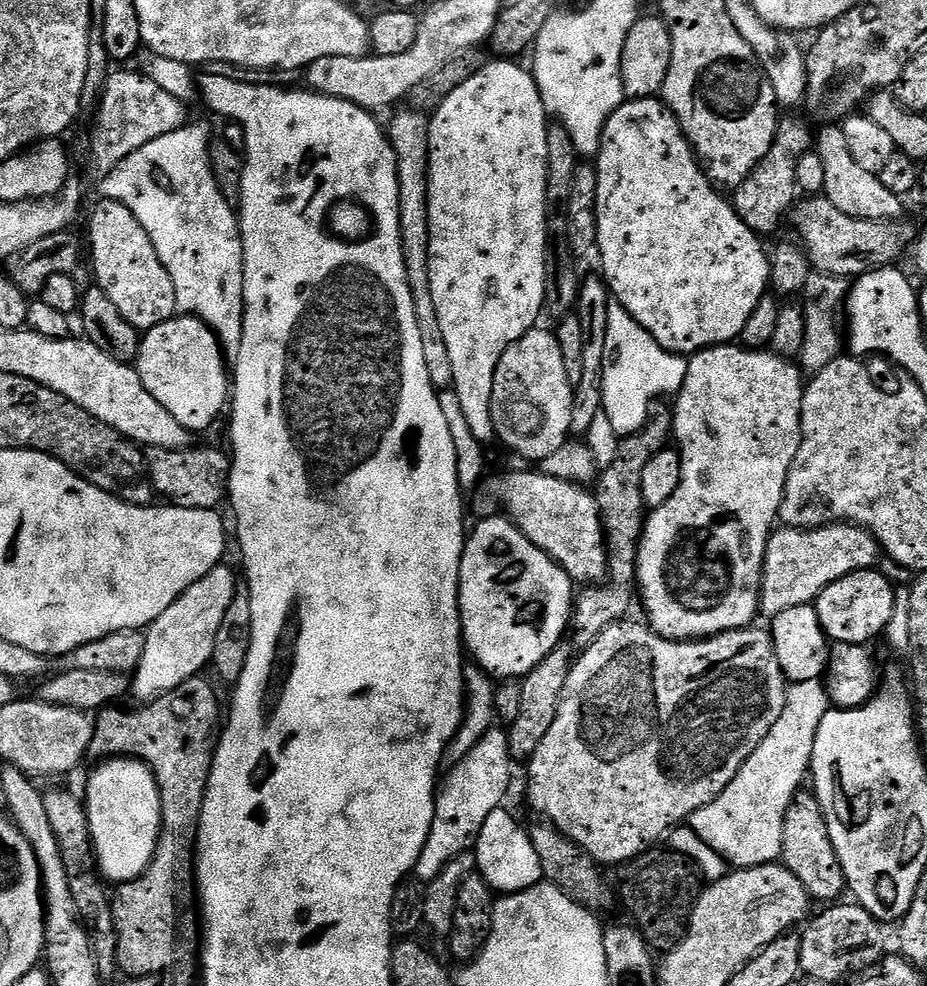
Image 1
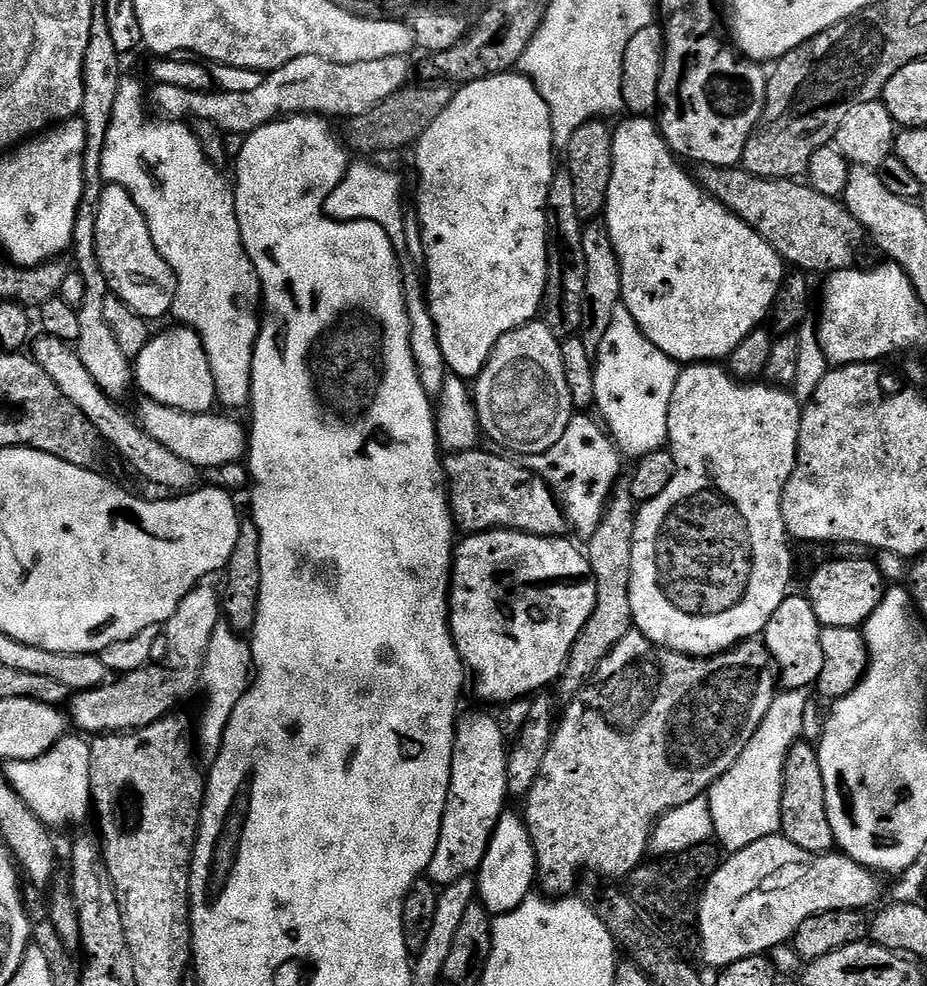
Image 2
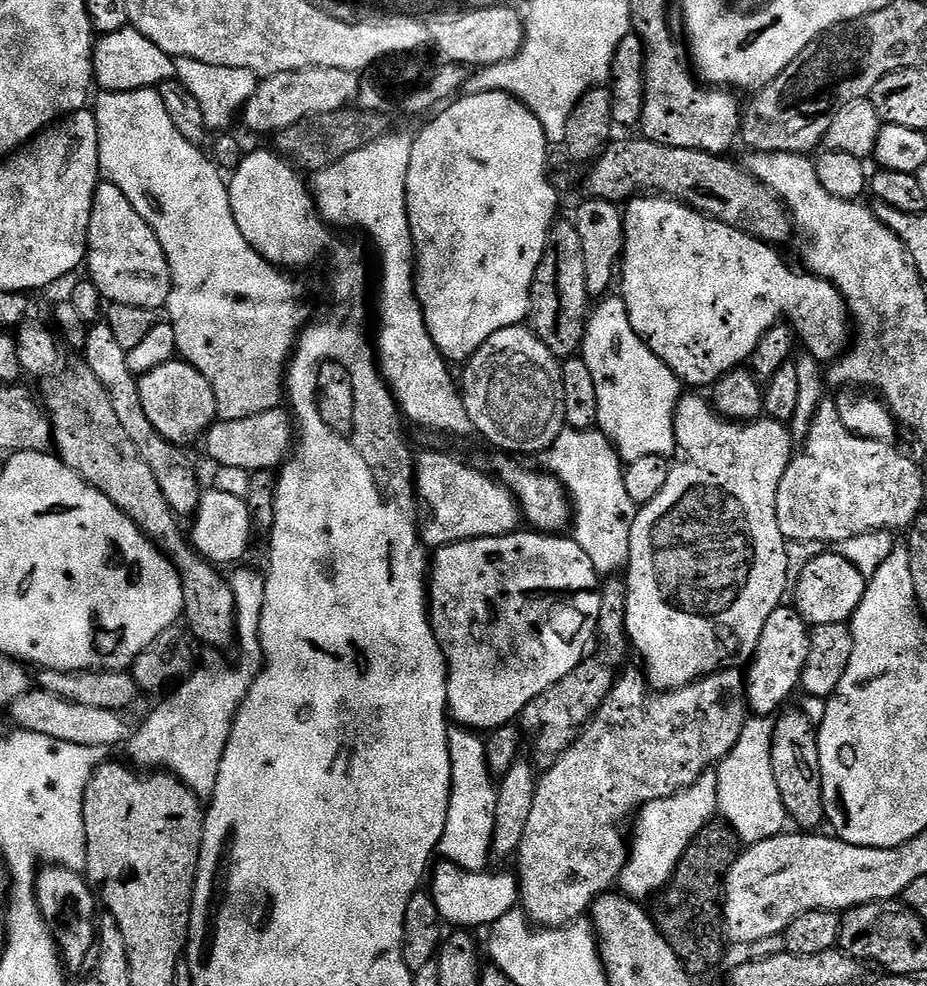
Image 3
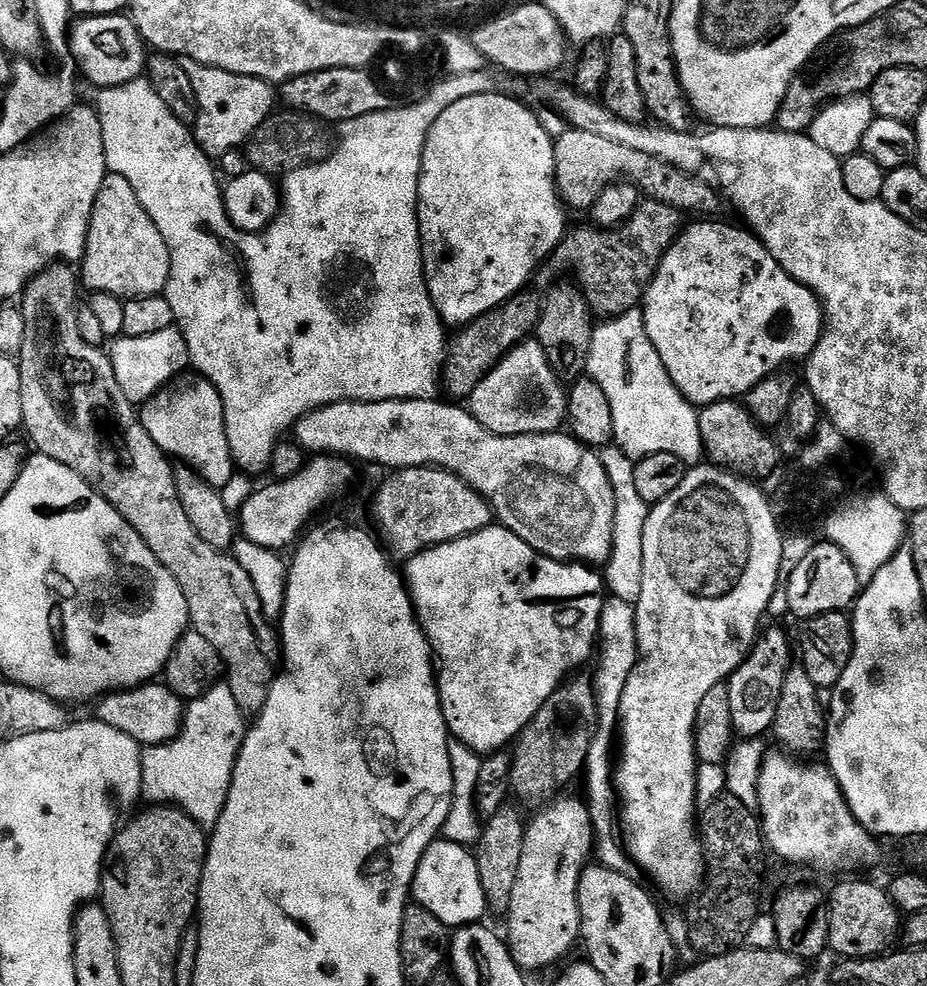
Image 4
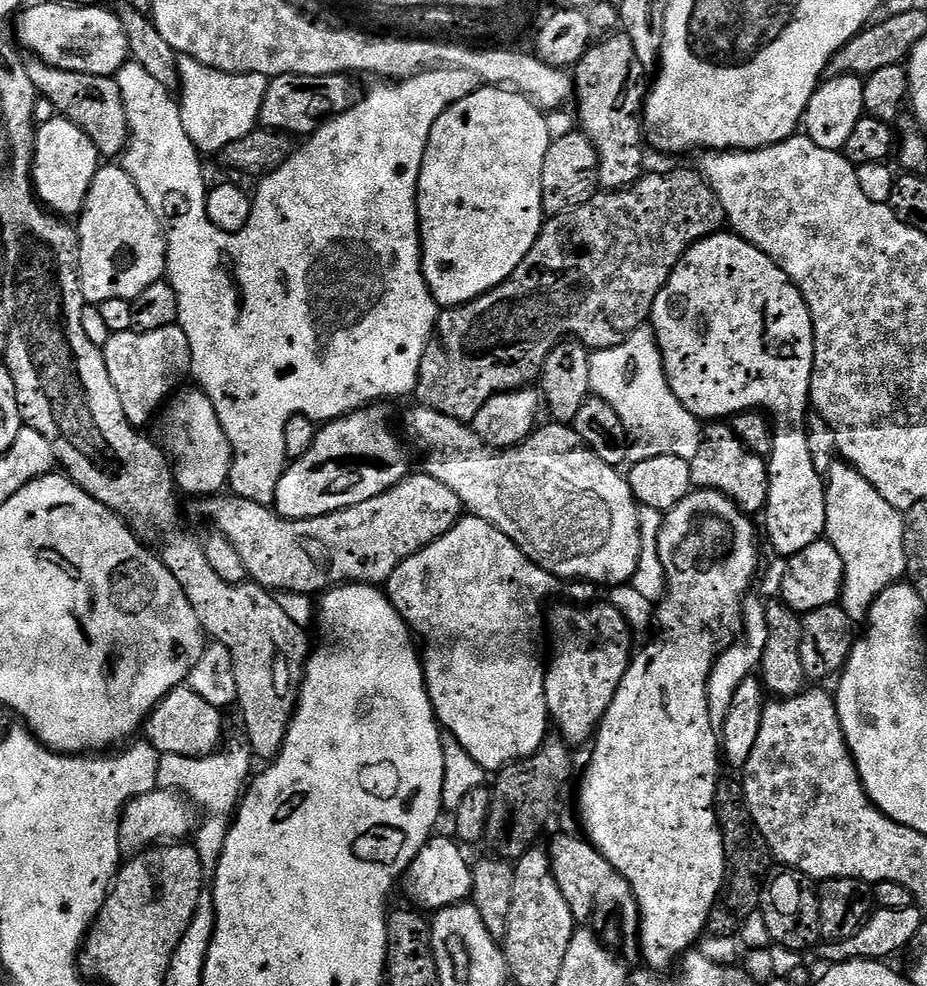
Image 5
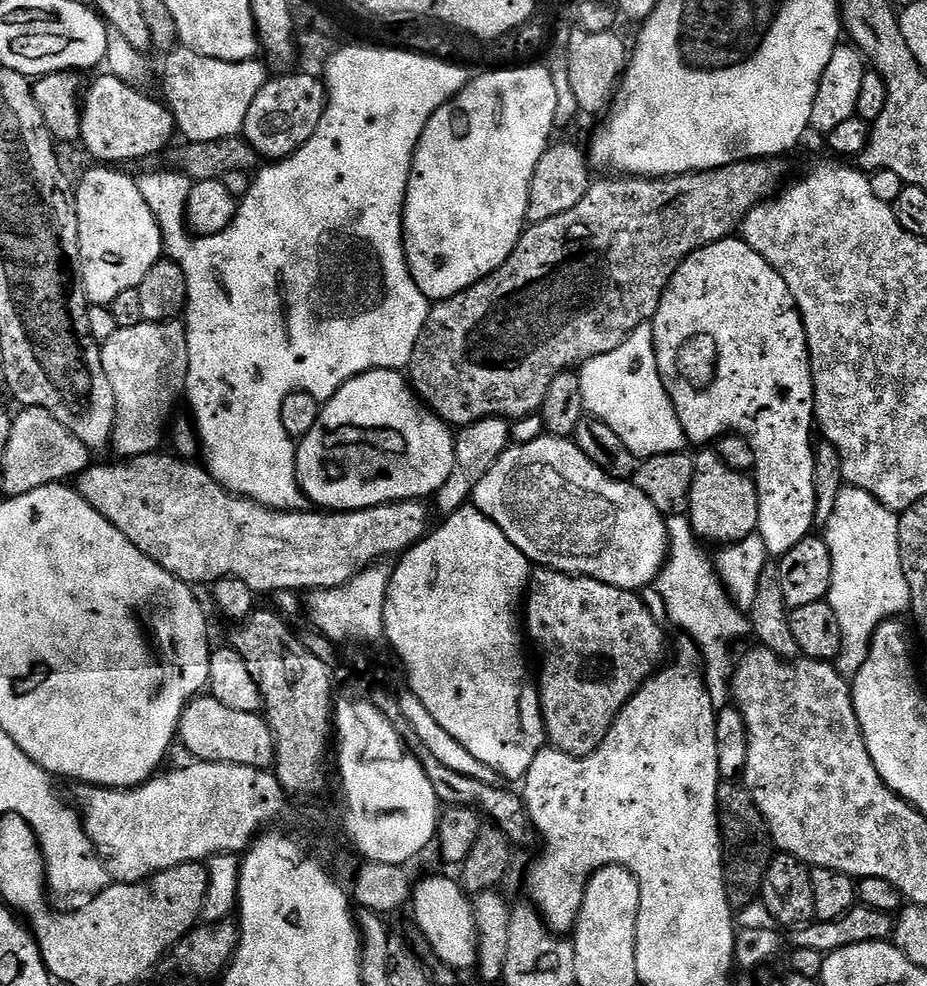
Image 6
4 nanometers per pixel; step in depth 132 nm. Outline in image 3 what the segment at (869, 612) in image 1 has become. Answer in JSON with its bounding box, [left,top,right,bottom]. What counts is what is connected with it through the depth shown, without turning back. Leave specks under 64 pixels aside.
[794,550,866,626]

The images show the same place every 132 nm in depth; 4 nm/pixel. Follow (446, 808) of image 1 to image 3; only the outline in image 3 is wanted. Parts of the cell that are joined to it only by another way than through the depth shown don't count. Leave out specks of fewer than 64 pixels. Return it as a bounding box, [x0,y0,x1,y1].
[439,726,497,872]

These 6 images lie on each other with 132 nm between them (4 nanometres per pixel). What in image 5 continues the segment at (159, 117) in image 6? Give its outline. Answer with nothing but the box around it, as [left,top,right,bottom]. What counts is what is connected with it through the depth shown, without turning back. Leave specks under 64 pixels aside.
[27,58,130,157]

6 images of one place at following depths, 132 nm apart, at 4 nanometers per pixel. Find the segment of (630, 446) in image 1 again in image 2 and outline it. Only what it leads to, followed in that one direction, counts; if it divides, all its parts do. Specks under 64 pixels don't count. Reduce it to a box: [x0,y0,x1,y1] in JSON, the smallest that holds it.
[558,483,638,698]

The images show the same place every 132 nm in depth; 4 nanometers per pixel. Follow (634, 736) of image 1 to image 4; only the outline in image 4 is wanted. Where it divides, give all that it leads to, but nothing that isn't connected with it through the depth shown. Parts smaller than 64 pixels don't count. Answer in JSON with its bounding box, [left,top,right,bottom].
[506,800,594,970]

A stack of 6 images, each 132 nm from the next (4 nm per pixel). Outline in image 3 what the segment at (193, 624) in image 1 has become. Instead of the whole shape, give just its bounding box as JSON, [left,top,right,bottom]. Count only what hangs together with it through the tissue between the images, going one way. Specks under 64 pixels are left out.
[10,690,130,749]

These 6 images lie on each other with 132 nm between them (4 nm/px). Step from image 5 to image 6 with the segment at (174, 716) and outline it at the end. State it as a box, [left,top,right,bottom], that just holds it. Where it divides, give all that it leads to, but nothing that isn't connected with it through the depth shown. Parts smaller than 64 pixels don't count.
[178,694,276,770]

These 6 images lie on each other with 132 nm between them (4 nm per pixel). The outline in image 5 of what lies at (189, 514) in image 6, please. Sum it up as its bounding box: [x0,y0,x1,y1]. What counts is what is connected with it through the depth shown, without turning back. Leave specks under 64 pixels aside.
[199,474,464,594]

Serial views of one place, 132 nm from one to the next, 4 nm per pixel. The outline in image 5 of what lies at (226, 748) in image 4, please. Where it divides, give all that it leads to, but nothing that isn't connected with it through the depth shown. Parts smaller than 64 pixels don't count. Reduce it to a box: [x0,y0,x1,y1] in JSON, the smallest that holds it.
[159,739,253,874]

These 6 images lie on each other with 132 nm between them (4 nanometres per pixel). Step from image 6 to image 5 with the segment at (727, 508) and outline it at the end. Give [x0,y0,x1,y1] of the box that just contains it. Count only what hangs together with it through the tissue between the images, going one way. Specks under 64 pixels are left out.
[692,422,770,514]

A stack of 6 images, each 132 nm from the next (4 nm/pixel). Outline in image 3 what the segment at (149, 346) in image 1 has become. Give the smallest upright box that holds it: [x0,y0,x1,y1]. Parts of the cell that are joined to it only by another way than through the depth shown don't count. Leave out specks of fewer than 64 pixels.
[139,358,216,446]

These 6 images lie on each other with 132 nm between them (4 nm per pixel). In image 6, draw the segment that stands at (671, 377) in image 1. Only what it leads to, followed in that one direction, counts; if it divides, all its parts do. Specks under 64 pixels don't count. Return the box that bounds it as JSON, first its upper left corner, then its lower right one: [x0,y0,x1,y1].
[578,323,685,460]

